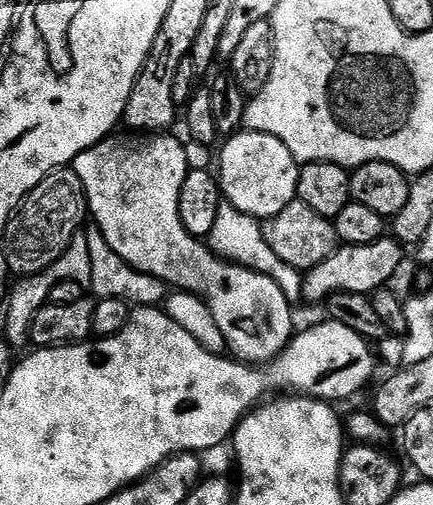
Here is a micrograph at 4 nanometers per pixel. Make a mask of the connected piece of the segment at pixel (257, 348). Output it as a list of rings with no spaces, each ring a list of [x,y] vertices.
[[[175,134],[119,135],[108,136],[73,161],[73,170],[87,196],[90,219],[100,228],[105,242],[129,267],[162,280],[167,286],[174,286],[178,291],[190,292],[192,296],[200,297],[207,304],[210,319],[215,319],[216,330],[231,347],[230,355],[234,359],[252,366],[274,360],[287,347],[293,335],[292,301],[285,298],[283,285],[273,282],[273,278],[216,256],[202,239],[190,236],[185,226],[181,226],[181,182],[185,182],[189,171],[185,162],[184,141],[171,136]]]

